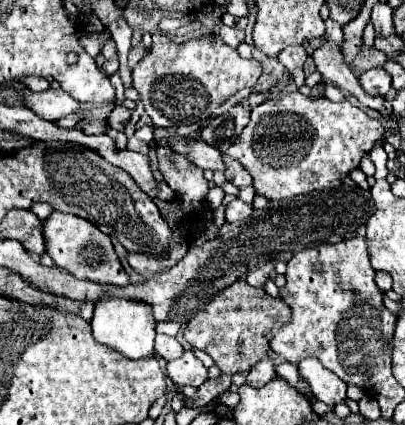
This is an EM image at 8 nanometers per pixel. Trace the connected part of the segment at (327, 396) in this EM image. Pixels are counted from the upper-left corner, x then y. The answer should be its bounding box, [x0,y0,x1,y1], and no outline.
[298,357,346,405]

